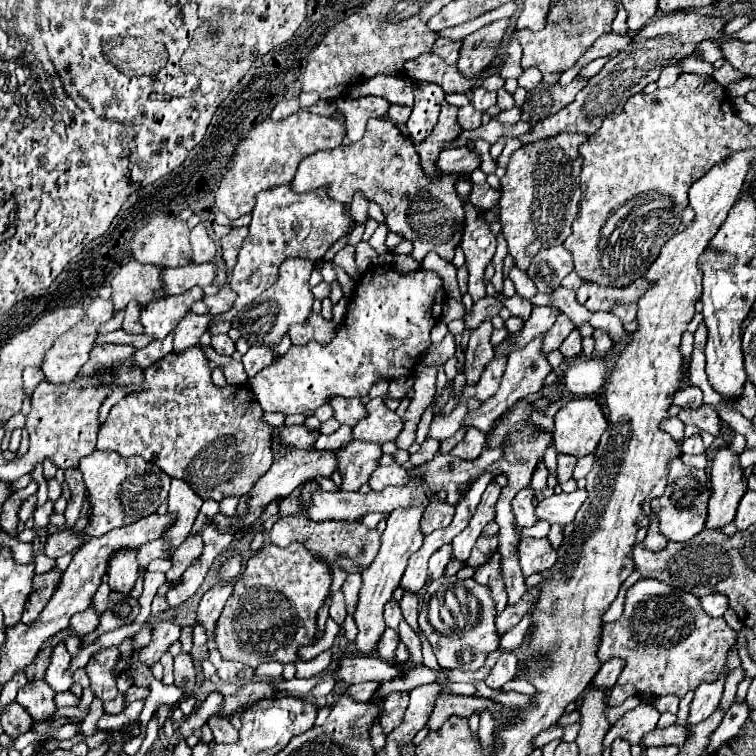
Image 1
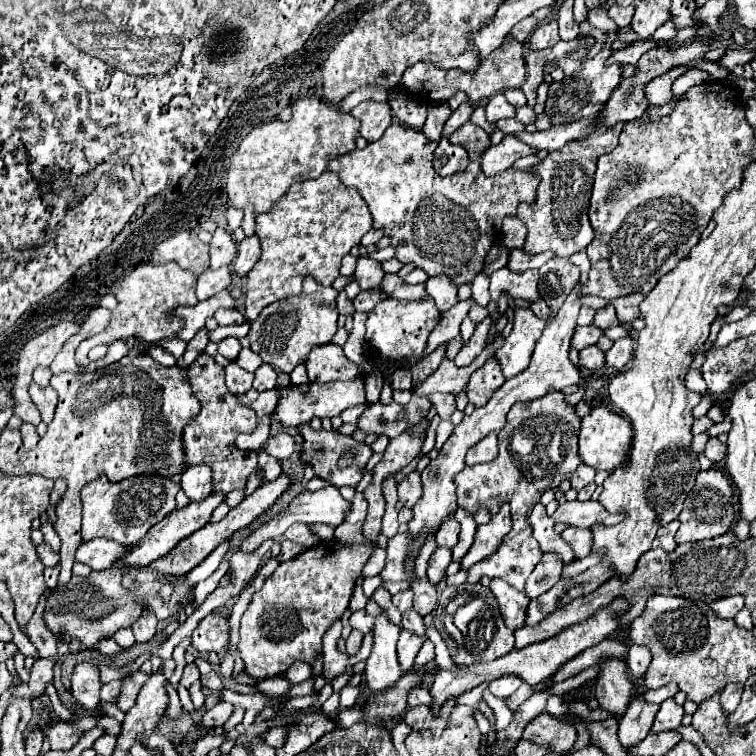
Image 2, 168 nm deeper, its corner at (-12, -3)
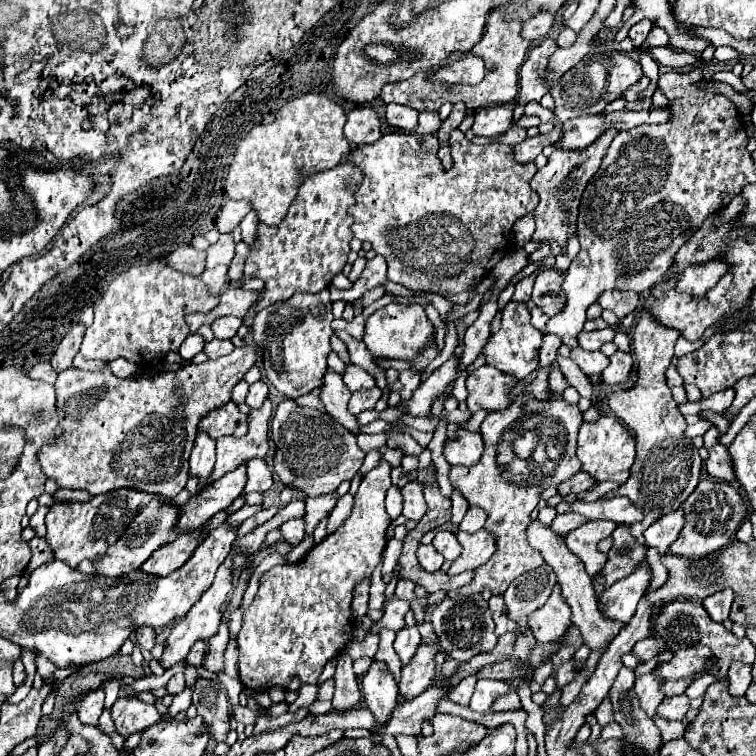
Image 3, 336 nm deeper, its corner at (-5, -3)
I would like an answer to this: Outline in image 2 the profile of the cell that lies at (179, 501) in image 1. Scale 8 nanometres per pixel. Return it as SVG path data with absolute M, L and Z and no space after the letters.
M198 465L198 467L190 467L184 471L184 477L180 481L182 491L186 493L186 497L190 501L200 501L204 497L208 497L212 493L212 471L208 465Z

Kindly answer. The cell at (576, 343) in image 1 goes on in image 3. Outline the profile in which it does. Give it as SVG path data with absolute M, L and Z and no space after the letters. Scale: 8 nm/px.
M581 347L571 351L571 359L581 367L585 375L599 375L609 365L609 359L601 351L585 351Z

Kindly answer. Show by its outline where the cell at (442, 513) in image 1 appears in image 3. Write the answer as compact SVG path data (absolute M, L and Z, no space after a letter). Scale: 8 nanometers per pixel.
M439 529L437 537L433 539L433 547L447 559L447 561L455 561L461 555L461 545L457 541L457 537L447 531L447 529Z

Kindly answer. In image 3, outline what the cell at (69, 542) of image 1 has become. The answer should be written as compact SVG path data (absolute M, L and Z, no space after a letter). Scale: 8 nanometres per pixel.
M151 499L147 505L143 505L143 511L137 515L137 519L133 519L133 523L129 523L127 531L123 531L119 541L109 547L107 555L101 561L95 561L97 571L107 577L117 577L117 575L125 575L129 571L139 569L149 559L149 555L153 551L157 551L157 547L175 541L177 535L173 535L173 527L177 525L179 513L181 511L177 505L169 503L169 507L161 507L161 503L157 503L157 499Z

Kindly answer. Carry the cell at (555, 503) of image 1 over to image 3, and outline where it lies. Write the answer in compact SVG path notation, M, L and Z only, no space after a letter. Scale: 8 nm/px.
M611 497L611 499L597 499L593 503L585 503L585 501L561 501L557 507L557 513L567 513L567 511L577 511L589 519L609 519L615 521L619 525L627 523L637 523L643 519L641 509L637 509L629 499L625 497Z

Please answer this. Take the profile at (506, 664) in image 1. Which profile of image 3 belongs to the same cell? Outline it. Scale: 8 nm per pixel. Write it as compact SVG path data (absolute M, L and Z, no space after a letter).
M479 679L477 685L475 685L475 693L473 693L473 697L471 697L469 707L471 707L473 711L483 711L483 713L485 713L485 711L489 711L491 703L493 703L497 697L501 697L501 695L505 695L505 693L509 693L509 691L511 691L509 685L503 683L503 681Z

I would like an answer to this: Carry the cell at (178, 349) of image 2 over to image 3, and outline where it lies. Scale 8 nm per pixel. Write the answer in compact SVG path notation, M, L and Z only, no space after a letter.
M197 333L189 335L189 337L185 339L185 343L181 345L181 349L179 349L181 359L191 361L191 359L193 359L201 349L203 349L203 345L205 345L205 341L203 341L203 337L201 337L201 335L197 335Z

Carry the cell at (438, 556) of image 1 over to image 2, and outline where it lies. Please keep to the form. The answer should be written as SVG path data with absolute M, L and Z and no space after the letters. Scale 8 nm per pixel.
M458 509L456 519L462 525L462 531L460 531L456 547L452 549L452 561L460 561L468 553L468 549L472 547L472 541L474 541L474 533L476 533L476 521L470 513L466 513L464 509Z

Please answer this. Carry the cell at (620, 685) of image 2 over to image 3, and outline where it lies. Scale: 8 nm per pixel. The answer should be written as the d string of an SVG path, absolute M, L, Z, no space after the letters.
M533 521L533 523L529 525L527 537L529 537L529 545L533 545L533 547L543 555L545 563L553 567L553 571L555 571L555 575L557 575L557 583L559 583L561 589L563 589L563 597L565 597L565 601L569 603L569 607L571 607L571 611L573 611L571 623L573 623L575 627L579 627L579 631L581 631L581 635L583 635L583 641L585 641L593 651L605 647L605 643L611 641L611 639L617 635L617 631L621 631L621 627L625 627L625 623L617 623L617 621L605 619L605 615L601 615L601 611L597 609L595 591L593 591L593 587L591 587L591 581L593 581L593 579L587 575L587 571L585 571L583 563L579 561L579 557L573 555L573 553L567 549L567 545L565 545L561 539L557 539L557 535L555 535L549 527L545 527L541 521Z

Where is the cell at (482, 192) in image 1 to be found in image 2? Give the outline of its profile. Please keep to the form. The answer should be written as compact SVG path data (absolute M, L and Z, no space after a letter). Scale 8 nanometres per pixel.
M472 123L462 127L454 135L454 141L466 145L472 161L466 171L444 178L430 167L430 149L428 149L426 135L416 129L410 129L410 127L406 129L402 125L390 125L384 131L382 139L378 139L376 143L370 143L362 151L354 149L346 155L334 157L328 163L328 171L336 173L342 183L354 185L360 191L360 195L364 197L364 201L370 207L374 227L382 227L384 233L392 237L392 245L396 247L396 257L402 263L414 263L416 267L424 269L430 277L444 273L456 285L462 285L462 283L472 281L482 271L484 257L500 233L502 219L506 215L516 215L518 203L534 201L536 183L540 179L526 171L512 171L512 169L498 173L494 177L482 175L480 155L484 149L488 149L490 139L480 127L476 127Z

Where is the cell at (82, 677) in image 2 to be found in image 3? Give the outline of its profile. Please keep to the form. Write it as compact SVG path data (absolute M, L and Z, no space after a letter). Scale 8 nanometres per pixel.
M93 689L87 691L81 701L77 703L77 711L79 711L79 719L85 725L97 725L99 723L99 715L103 711L103 691L101 689Z

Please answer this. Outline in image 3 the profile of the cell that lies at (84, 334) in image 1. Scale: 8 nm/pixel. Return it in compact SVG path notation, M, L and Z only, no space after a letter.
M73 325L67 331L67 335L61 339L61 343L57 345L55 355L51 357L51 365L53 365L55 371L65 371L65 369L71 367L73 357L79 353L79 347L81 347L81 341L83 341L83 333L85 333L83 325Z

